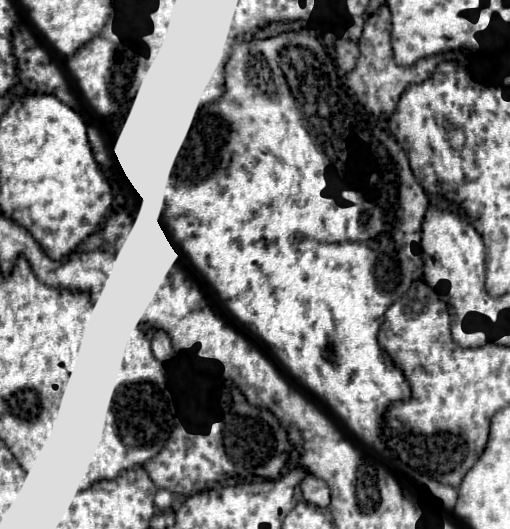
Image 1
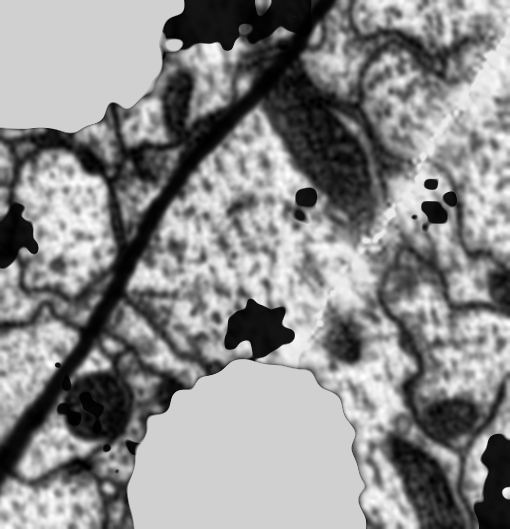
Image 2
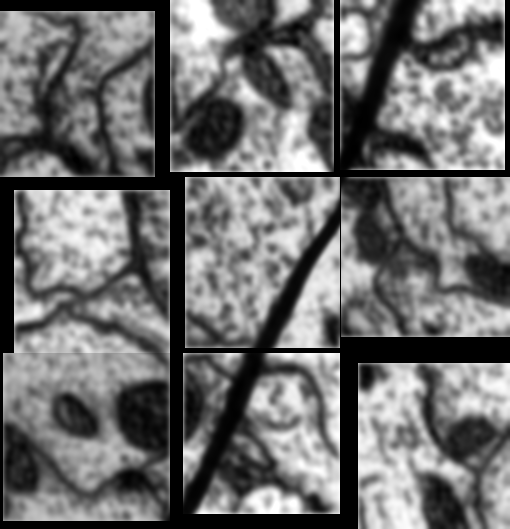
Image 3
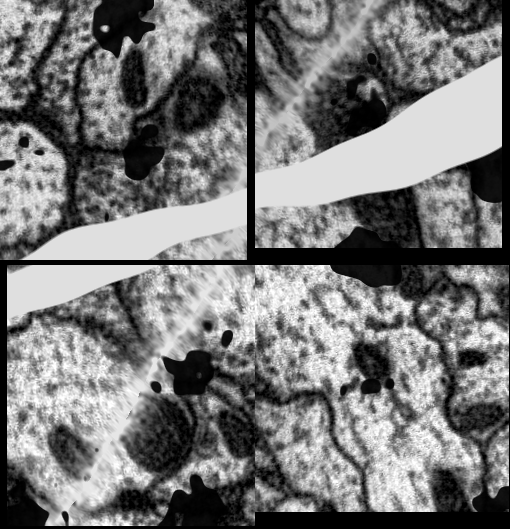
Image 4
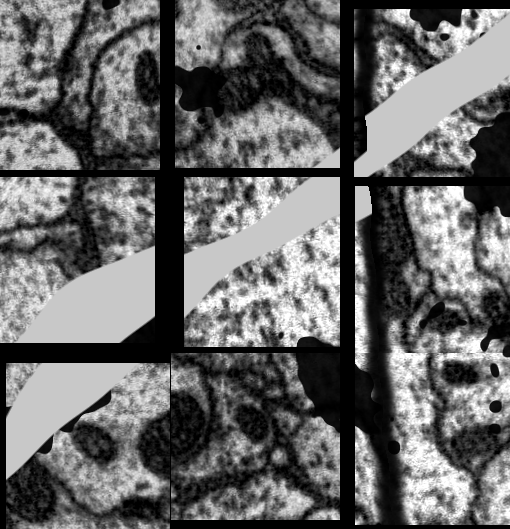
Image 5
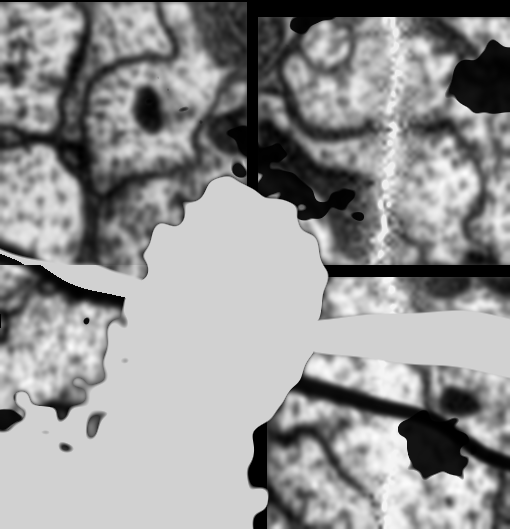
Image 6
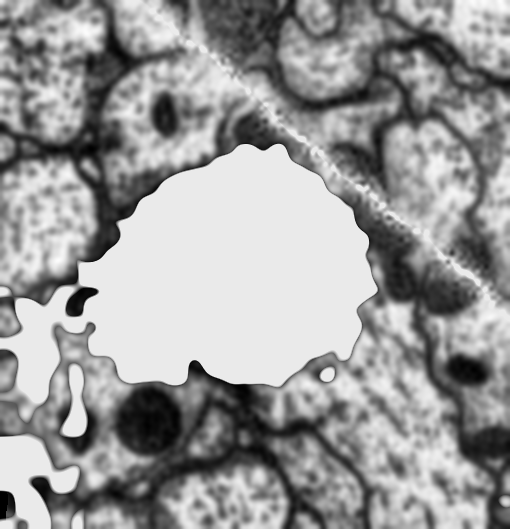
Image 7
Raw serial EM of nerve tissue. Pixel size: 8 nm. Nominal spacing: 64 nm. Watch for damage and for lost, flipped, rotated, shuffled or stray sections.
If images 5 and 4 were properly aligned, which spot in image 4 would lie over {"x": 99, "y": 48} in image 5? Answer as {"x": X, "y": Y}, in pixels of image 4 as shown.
{"x": 82, "y": 55}

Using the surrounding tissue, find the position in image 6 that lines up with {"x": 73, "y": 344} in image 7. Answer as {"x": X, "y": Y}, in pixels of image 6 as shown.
{"x": 64, "y": 336}

